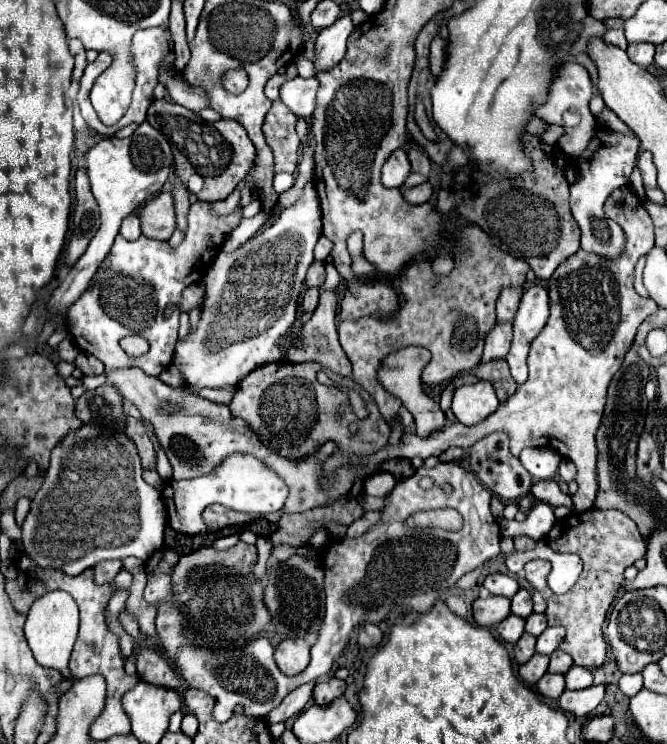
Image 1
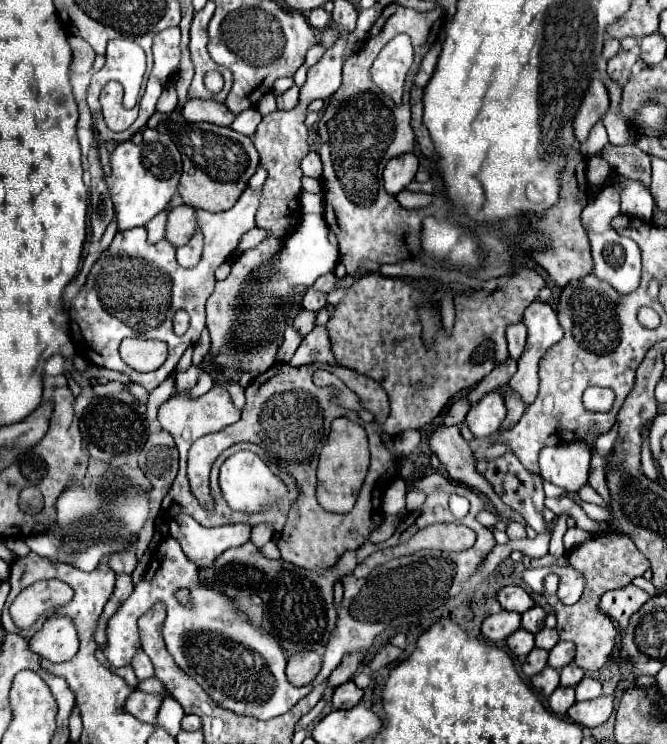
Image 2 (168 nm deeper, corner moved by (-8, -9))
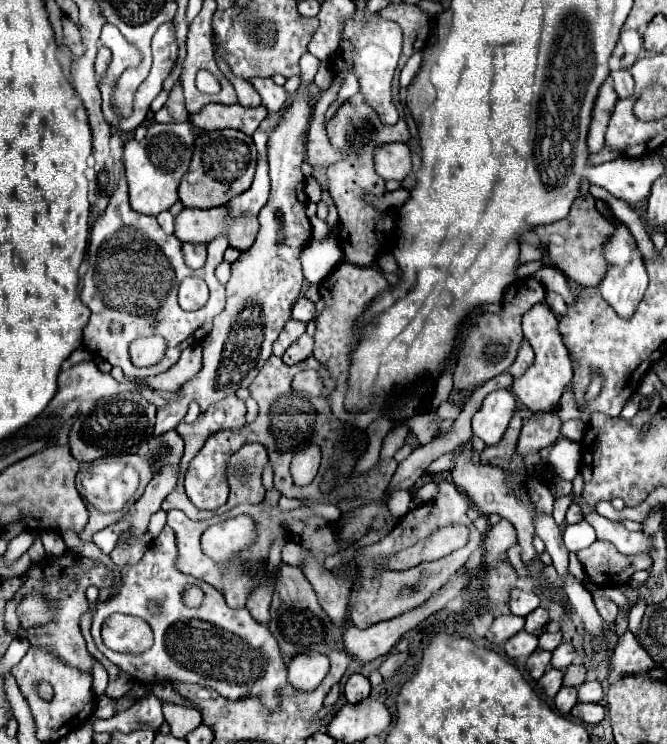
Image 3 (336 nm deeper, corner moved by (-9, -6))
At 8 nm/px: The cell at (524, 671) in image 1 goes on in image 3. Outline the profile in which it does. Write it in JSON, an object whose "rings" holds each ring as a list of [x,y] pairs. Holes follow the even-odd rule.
{"rings":[[[548,669],[540,679],[538,679],[538,685],[542,687],[542,691],[544,691],[544,695],[546,697],[554,697],[556,693],[558,693],[558,689],[562,687],[562,677],[564,677],[564,673],[560,671],[560,669]]]}

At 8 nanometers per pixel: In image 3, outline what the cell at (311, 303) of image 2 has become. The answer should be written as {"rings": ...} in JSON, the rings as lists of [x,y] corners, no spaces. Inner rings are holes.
{"rings":[[[304,295],[298,297],[298,301],[296,301],[294,307],[292,307],[292,319],[298,319],[298,321],[308,323],[308,321],[312,321],[314,317],[316,317],[316,307],[314,307],[314,303],[312,303],[310,299],[306,299]]]}

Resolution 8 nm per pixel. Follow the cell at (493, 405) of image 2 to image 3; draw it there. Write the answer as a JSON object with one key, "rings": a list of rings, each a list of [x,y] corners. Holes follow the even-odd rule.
{"rings":[[[508,389],[492,391],[480,411],[472,417],[472,431],[476,437],[480,437],[486,445],[494,445],[502,439],[508,421],[516,409],[516,399]]]}

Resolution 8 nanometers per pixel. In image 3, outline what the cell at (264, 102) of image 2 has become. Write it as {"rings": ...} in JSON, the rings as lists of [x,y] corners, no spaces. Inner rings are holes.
{"rings":[[[208,103],[204,109],[198,113],[190,115],[188,121],[204,131],[214,131],[214,129],[238,129],[244,131],[246,135],[252,135],[260,121],[268,115],[268,109],[264,105],[254,107],[254,109],[244,109],[242,105],[220,105],[220,103]]]}

